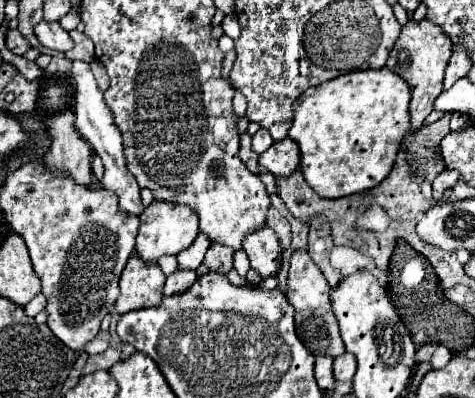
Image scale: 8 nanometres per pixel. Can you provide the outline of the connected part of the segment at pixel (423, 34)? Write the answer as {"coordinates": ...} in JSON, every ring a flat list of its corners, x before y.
{"coordinates":[[428,19,414,23,408,21,408,25,402,29,396,47,392,49,388,57,388,69,398,73,408,81,412,87,412,101,410,101,410,117,412,117,412,131,418,131,424,127,424,119,434,109,436,97,442,93,442,81,444,81,444,69,452,55,452,41,438,25,432,25]]}

